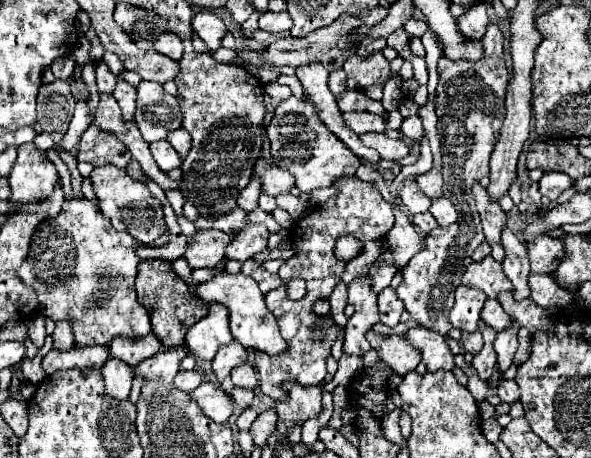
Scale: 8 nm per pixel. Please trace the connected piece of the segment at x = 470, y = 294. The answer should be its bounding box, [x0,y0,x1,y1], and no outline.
[449,285,487,333]

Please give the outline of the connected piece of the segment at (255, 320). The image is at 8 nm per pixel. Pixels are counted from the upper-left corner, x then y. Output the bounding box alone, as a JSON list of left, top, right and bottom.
[195,271,287,355]

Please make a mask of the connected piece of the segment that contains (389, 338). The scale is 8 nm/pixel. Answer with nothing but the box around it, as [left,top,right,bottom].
[367,331,421,377]

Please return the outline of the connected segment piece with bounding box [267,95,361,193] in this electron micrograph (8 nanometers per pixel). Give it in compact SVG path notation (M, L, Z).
M295 95L275 107L271 123L267 125L267 137L271 143L273 163L283 171L289 171L295 177L295 187L303 193L329 187L337 177L351 177L361 165L359 157L355 157L355 153L323 125L319 115L315 115L313 105Z

